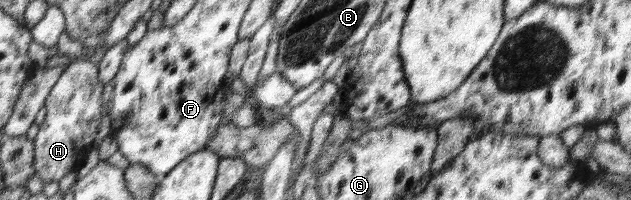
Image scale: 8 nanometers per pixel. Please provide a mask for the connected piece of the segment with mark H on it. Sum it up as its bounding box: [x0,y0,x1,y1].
[33,59,104,182]

